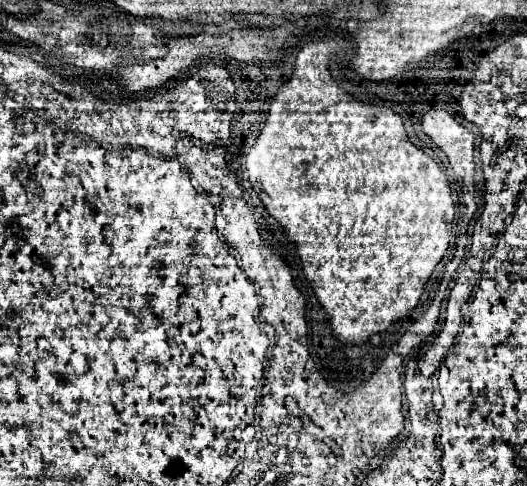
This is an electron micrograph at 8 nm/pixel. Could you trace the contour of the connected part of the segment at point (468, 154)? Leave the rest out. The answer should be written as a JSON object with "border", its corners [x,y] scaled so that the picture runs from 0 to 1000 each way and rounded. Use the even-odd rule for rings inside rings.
{"border":[[[839,224],[812,228],[801,245],[801,261],[801,270],[820,286],[820,294],[835,311],[843,311],[865,364],[880,381],[896,381],[903,278],[858,233]]]}

